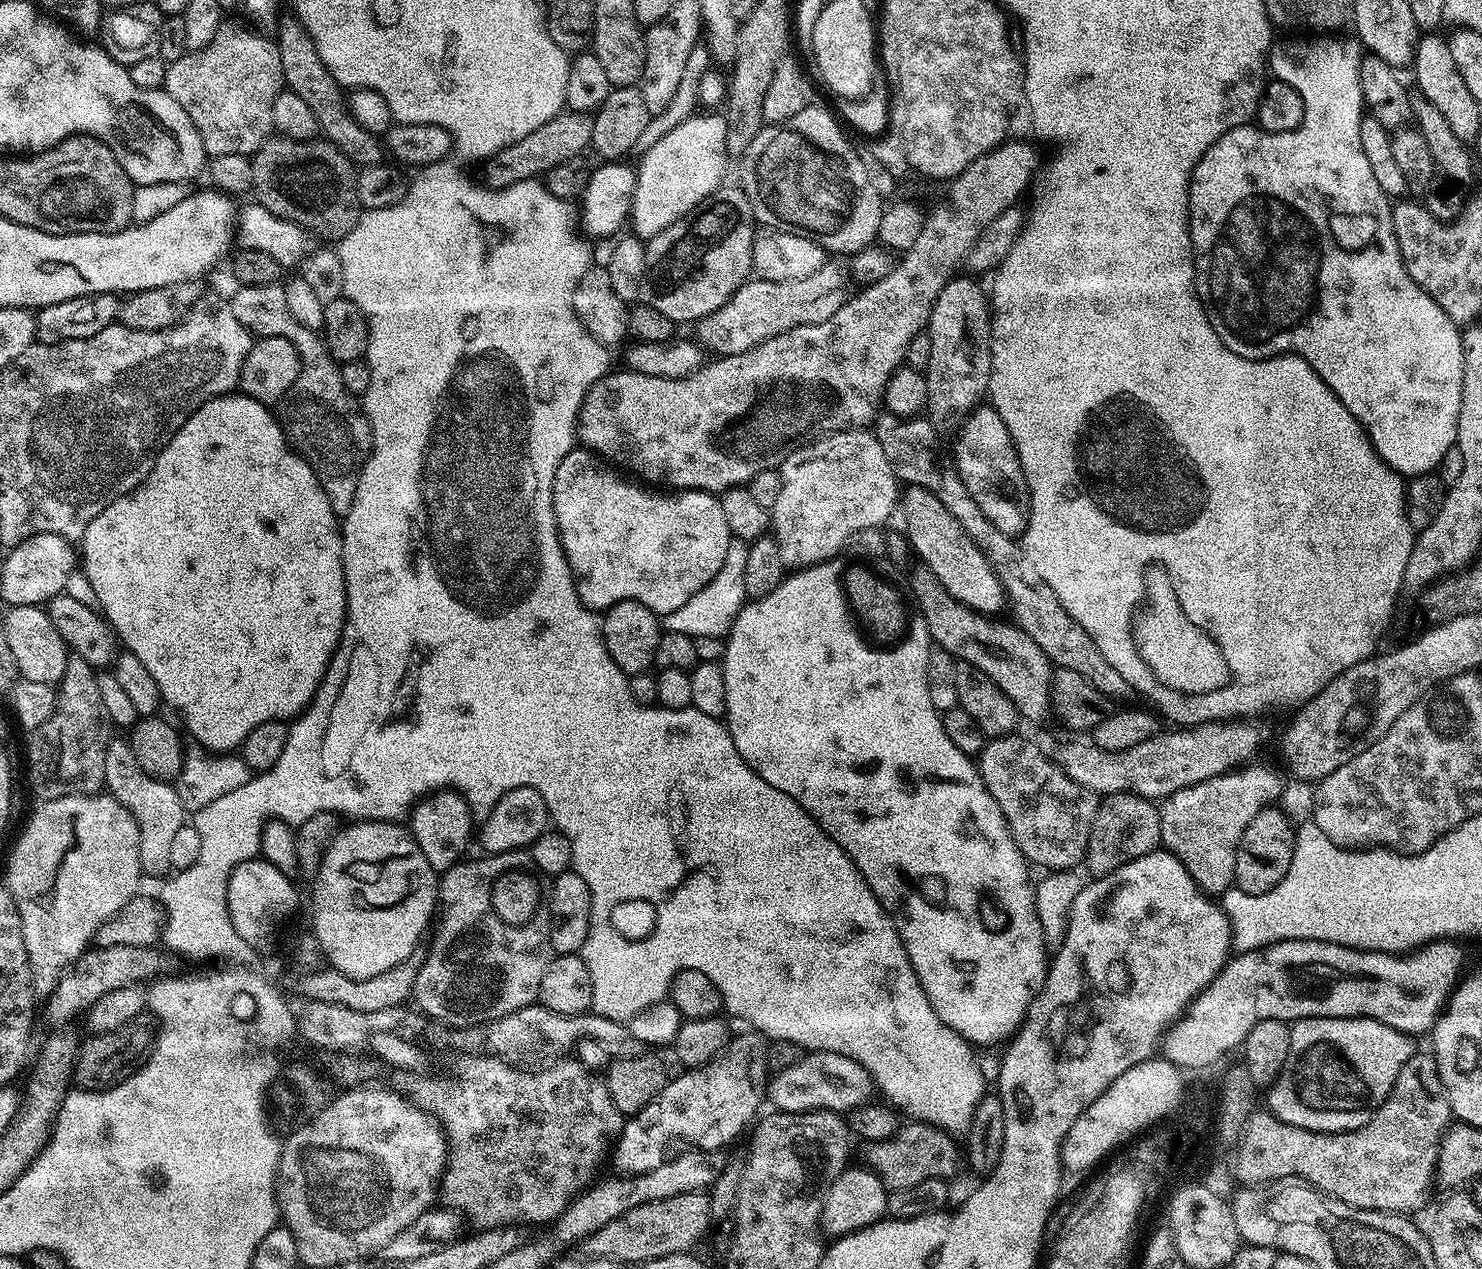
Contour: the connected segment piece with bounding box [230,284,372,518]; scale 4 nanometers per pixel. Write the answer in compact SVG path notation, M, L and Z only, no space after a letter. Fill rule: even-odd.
M280 284L240 286L235 290L237 292L230 297L230 303L234 318L238 318L238 322L242 322L242 326L246 326L249 332L257 337L286 338L292 343L294 350L298 350L300 373L294 386L290 386L290 390L278 405L280 429L284 431L284 436L292 451L298 453L308 463L310 470L314 470L314 474L337 517L343 518L348 515L350 506L354 502L354 494L358 490L360 475L368 460L368 455L372 452L372 425L369 424L367 416L364 415L357 397L351 396L346 390L346 386L342 386L340 365L329 354L323 339L306 326L302 326L302 322L298 322L298 318L294 318L294 314L290 314L290 310L286 306L286 294Z

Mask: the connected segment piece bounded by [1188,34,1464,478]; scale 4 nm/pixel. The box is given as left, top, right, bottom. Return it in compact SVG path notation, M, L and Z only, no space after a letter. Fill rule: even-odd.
M1312 34L1309 40L1277 39L1268 50L1267 63L1284 64L1282 78L1304 99L1304 121L1292 132L1265 132L1259 126L1235 128L1206 154L1194 166L1188 183L1188 232L1192 235L1192 254L1196 261L1196 294L1204 303L1206 314L1222 342L1242 358L1266 360L1269 356L1291 354L1300 356L1316 371L1318 378L1334 390L1334 394L1354 414L1357 422L1367 428L1368 436L1376 447L1376 453L1390 467L1405 478L1421 476L1427 472L1436 472L1442 462L1442 454L1454 447L1458 430L1458 414L1462 402L1462 374L1464 373L1464 341L1461 329L1410 278L1398 250L1398 238L1392 225L1392 204L1390 198L1378 186L1370 170L1366 154L1362 154L1360 122L1366 112L1363 92L1360 89L1360 62L1362 48L1355 39L1339 40L1336 34Z

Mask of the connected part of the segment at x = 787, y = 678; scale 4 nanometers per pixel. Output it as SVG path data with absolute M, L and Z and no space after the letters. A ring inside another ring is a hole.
M815 564L813 568L793 571L791 574L785 575L784 579L780 581L780 585L770 594L766 594L760 600L753 600L745 603L739 614L736 615L736 621L732 624L732 630L726 637L724 658L722 661L724 677L726 678L726 727L728 733L734 738L734 746L738 746L738 754L742 754L742 758L745 762L748 763L758 775L762 778L766 778L766 782L770 782L770 786L774 786L774 790L782 790L782 794L790 794L790 798L794 798L800 803L803 808L817 820L820 824L820 829L830 838L834 838L834 842L838 842L838 846L842 846L844 853L856 863L856 869L863 874L864 881L868 883L870 890L878 898L878 902L883 908L888 911L889 918L894 922L894 926L898 930L898 934L904 943L906 954L914 966L914 974L918 974L918 982L922 986L922 990L926 990L926 998L930 998L930 1006L934 1006L934 1014L938 1014L938 1018L942 1018L942 1022L946 1022L946 1026L953 1028L960 1037L973 1046L979 1046L979 1044L996 1044L999 1040L1004 1039L1004 1041L1007 1041L1009 1038L1015 1037L1016 1033L1020 1030L1020 1025L1024 1023L1024 1017L1028 1015L1028 1008L1032 1005L1032 1000L1036 996L1036 993L1040 991L1042 985L1044 985L1044 978L1048 974L1048 966L1050 963L1049 953L1044 953L1044 951L1046 951L1044 931L1042 930L1042 922L1036 913L1036 893L1034 891L1034 884L1031 879L1028 881L1030 865L1028 861L1024 859L1024 855L1018 850L1018 846L1012 837L1012 832L1008 829L1006 818L1002 814L1002 810L998 810L998 802L994 802L990 790L986 790L986 786L980 777L980 769L974 763L973 757L968 756L962 750L958 750L958 746L954 746L954 742L950 742L950 738L946 734L946 730L940 721L941 713L936 711L934 702L930 702L930 690L927 688L925 692L872 692L872 676L876 676L876 680L880 680L880 676L926 676L928 653L930 651L930 637L923 616L916 614L911 617L910 627L904 639L891 650L877 650L875 647L872 647L873 649L867 648L854 633L847 632L844 628L836 628L833 630L832 636L836 640L824 640L828 636L828 624L823 620L824 571L826 571L826 568L823 564Z

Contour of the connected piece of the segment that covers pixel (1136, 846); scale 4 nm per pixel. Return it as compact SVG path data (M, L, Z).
M1114 792L1105 795L1099 801L1096 817L1092 823L1092 833L1088 843L1088 855L1086 857L1086 868L1093 877L1105 876L1122 866L1126 862L1134 862L1146 854L1157 851L1160 844L1160 809L1146 796L1135 796L1133 792Z

